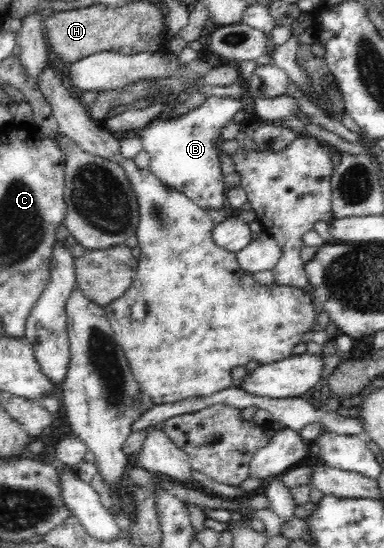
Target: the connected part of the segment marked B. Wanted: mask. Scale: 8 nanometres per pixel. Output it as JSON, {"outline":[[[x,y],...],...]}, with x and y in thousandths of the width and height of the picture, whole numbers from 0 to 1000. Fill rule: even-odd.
{"outline":[[[544,177],[523,193],[500,199],[490,206],[453,215],[422,217],[404,212],[357,246],[370,255],[375,276],[393,286],[388,310],[414,325],[419,334],[435,341],[479,352],[503,370],[516,372],[531,383],[576,381],[586,378],[586,352],[594,338],[581,328],[581,312],[576,308],[576,235],[607,221],[615,206],[633,199],[628,181],[602,181],[602,177]]]}

